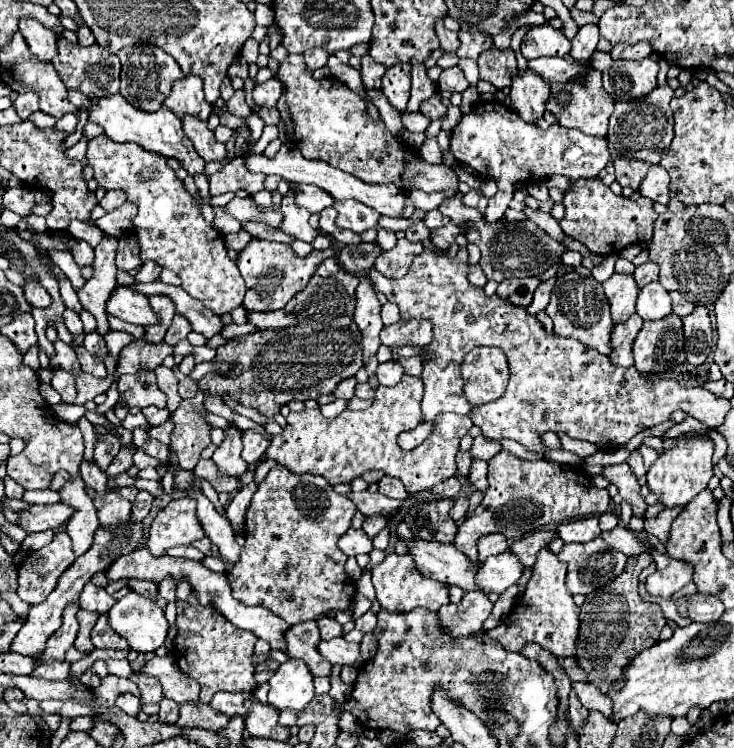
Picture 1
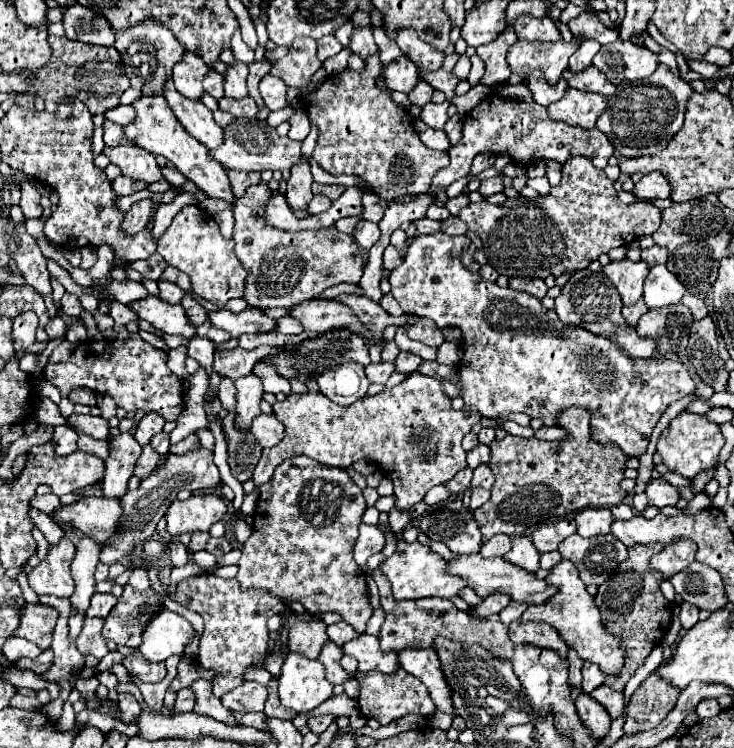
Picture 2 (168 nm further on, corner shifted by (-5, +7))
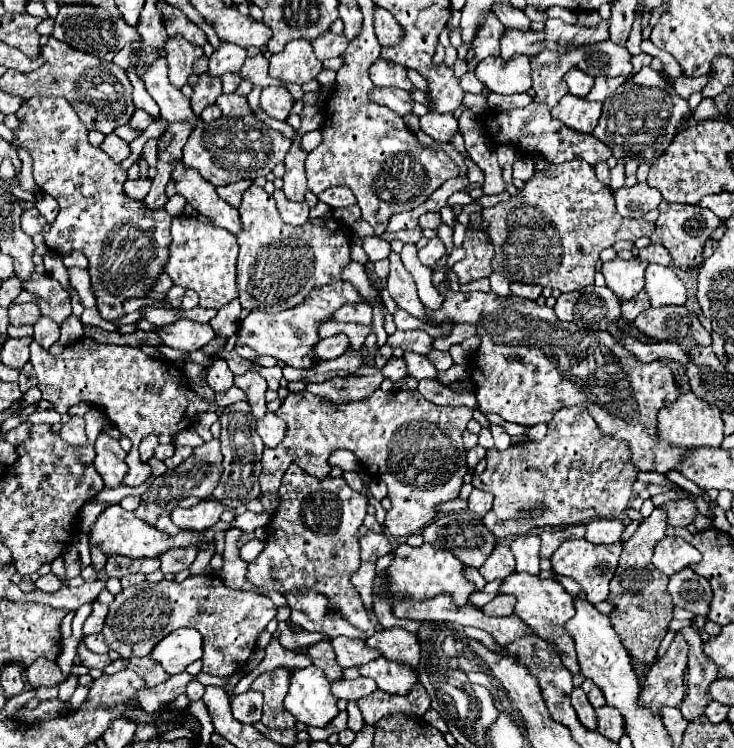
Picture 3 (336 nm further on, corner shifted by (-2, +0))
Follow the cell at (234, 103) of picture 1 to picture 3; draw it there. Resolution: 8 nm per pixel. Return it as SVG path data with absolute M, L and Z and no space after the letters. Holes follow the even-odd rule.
M221 42L209 60L209 74L221 76L225 72L239 72L245 58L247 58L245 48L231 42Z

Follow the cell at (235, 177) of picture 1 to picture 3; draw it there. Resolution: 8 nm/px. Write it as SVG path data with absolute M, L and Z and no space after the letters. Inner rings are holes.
M241 180L241 182L237 182L237 184L229 184L229 186L221 186L221 188L217 188L217 194L227 202L227 204L231 204L233 208L239 208L239 204L241 204L241 196L243 196L243 192L247 190L247 186L251 186L251 182L249 180Z

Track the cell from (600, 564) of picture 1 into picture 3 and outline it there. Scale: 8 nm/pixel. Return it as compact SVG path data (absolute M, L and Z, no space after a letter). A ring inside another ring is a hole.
M585 538L567 540L555 550L555 554L551 558L551 568L553 568L555 574L573 578L585 590L587 600L591 604L597 604L597 602L607 600L607 596L609 596L609 582L611 582L611 578L615 574L619 554L621 554L621 542L609 544L609 546L597 546L597 544L587 542Z

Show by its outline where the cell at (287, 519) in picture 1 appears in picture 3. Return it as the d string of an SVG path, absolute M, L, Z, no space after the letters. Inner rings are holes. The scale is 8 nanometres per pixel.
M289 466L279 488L281 504L267 526L265 550L249 562L247 578L263 590L287 594L297 588L321 590L353 626L369 636L375 634L359 592L351 584L351 574L359 568L357 530L367 516L367 496L349 488L343 478L317 480L299 466Z

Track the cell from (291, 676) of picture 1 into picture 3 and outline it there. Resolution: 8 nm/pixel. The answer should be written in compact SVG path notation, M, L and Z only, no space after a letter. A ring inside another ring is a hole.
M317 666L293 670L285 708L301 724L319 728L327 726L339 714L337 698L331 694L331 682Z

